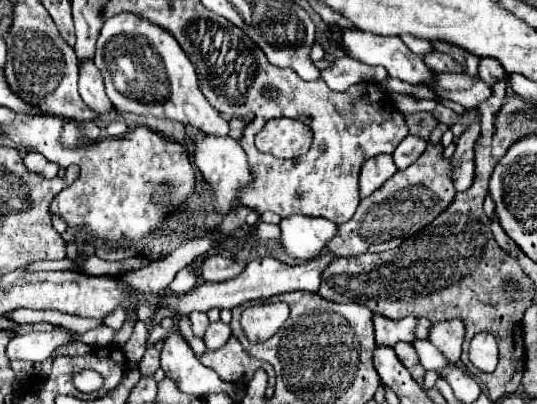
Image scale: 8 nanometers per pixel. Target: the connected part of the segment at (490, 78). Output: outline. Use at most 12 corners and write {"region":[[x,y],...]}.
{"region":[[483,57],[479,77],[493,87],[505,77],[495,59]]}

